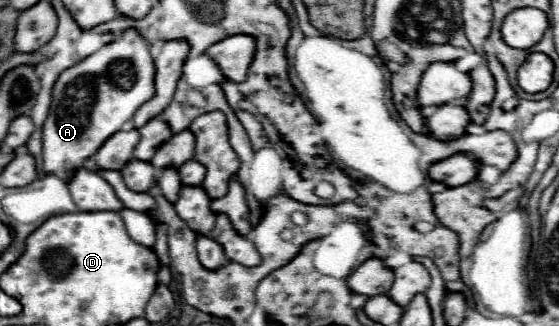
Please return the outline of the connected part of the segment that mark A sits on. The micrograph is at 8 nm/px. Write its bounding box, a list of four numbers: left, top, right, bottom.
[43,29,155,181]

